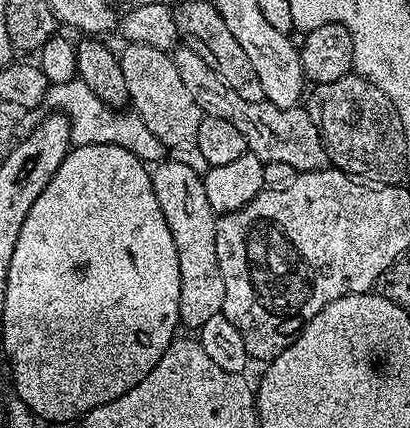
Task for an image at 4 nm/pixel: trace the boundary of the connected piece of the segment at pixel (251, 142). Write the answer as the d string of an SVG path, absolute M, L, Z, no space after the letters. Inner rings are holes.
M175 47L172 59L174 71L180 74L188 94L192 94L195 106L202 109L205 115L219 116L232 122L232 126L236 126L236 130L244 134L247 149L255 152L263 162L284 162L292 166L295 173L327 167L328 157L322 136L305 107L278 108L261 99L245 100L240 93L233 92L226 85L229 83L218 76L216 70L212 70L208 62L204 62L204 58L200 58L200 54L196 54L196 50L191 48Z

